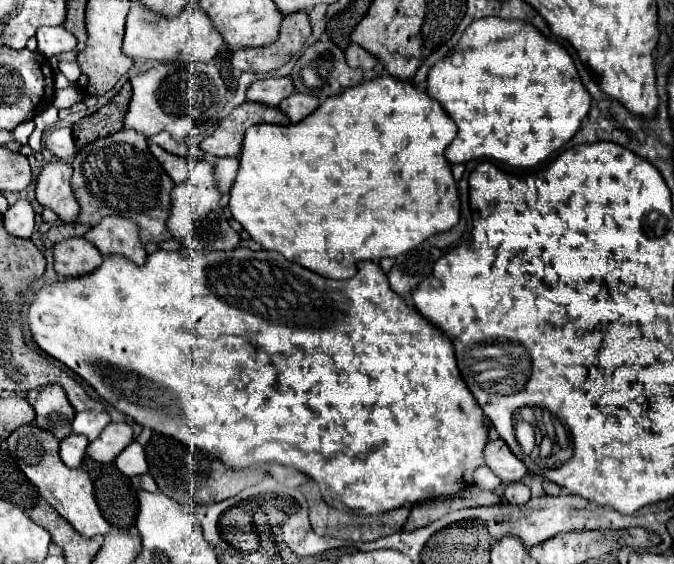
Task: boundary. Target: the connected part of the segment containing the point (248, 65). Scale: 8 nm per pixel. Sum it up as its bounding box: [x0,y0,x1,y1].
[232,13,312,73]

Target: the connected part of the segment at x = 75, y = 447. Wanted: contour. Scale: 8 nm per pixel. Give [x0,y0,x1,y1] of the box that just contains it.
[60,433,88,467]

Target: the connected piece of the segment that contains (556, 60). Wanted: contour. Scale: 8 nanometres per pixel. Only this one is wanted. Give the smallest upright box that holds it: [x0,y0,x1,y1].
[426,17,590,169]

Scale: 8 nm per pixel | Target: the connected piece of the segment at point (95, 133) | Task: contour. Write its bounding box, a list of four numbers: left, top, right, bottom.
[72,83,132,149]

